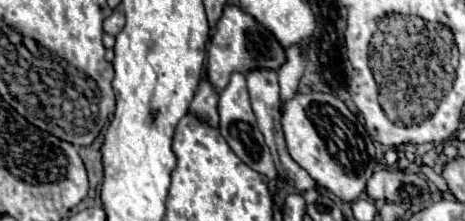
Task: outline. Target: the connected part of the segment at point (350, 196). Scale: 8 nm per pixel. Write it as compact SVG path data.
M308 92L308 94L296 94L296 98L290 98L282 106L282 128L288 144L290 156L314 178L318 186L324 186L332 194L336 194L344 202L354 202L366 188L366 180L372 176L376 166L376 150L374 142L368 136L366 128L360 124L360 120L346 108L346 104L326 92Z

